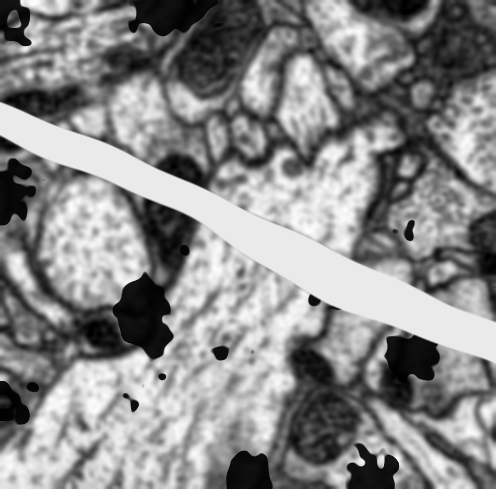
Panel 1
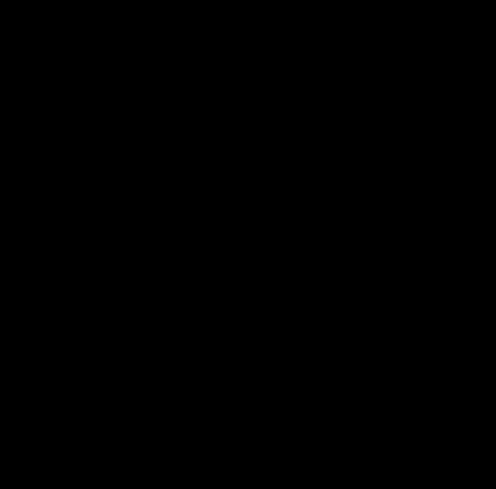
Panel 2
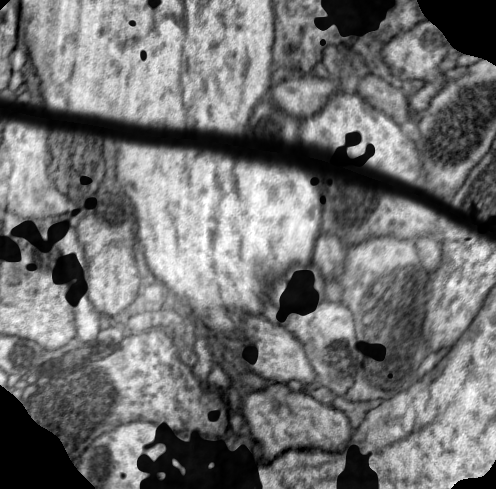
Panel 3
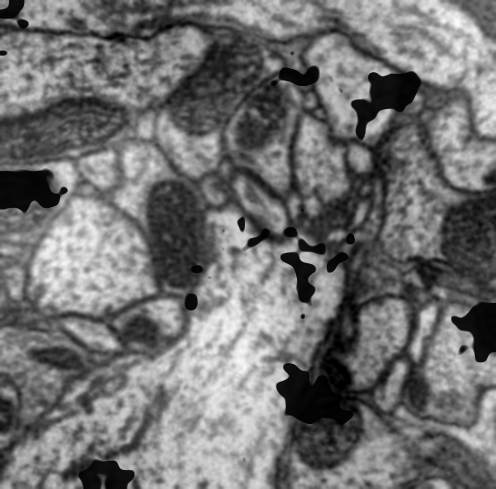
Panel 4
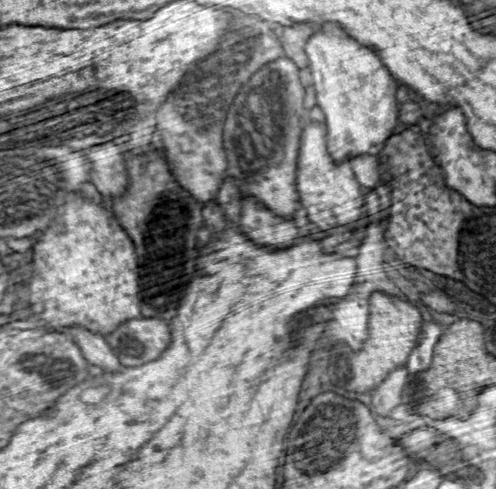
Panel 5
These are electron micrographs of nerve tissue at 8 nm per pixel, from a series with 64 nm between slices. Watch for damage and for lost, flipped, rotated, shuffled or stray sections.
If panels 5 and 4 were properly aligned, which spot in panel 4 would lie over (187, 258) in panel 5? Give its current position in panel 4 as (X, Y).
(199, 242)

